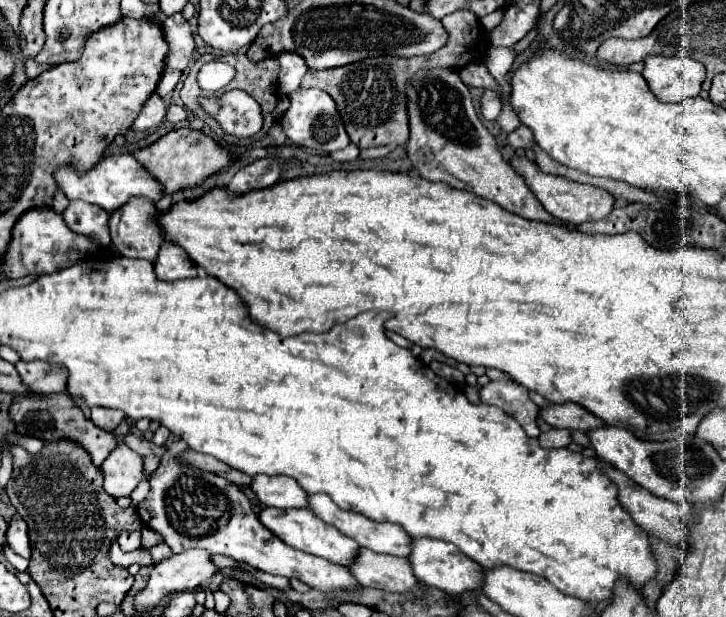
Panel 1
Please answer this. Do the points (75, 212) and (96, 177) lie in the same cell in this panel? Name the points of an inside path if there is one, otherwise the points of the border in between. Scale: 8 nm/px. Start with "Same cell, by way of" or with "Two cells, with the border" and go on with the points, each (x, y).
Two cells, with the border (70, 201), (79, 199), (83, 202), (97, 205), (98, 207), (103, 208), (103, 210), (106, 210), (109, 213)

